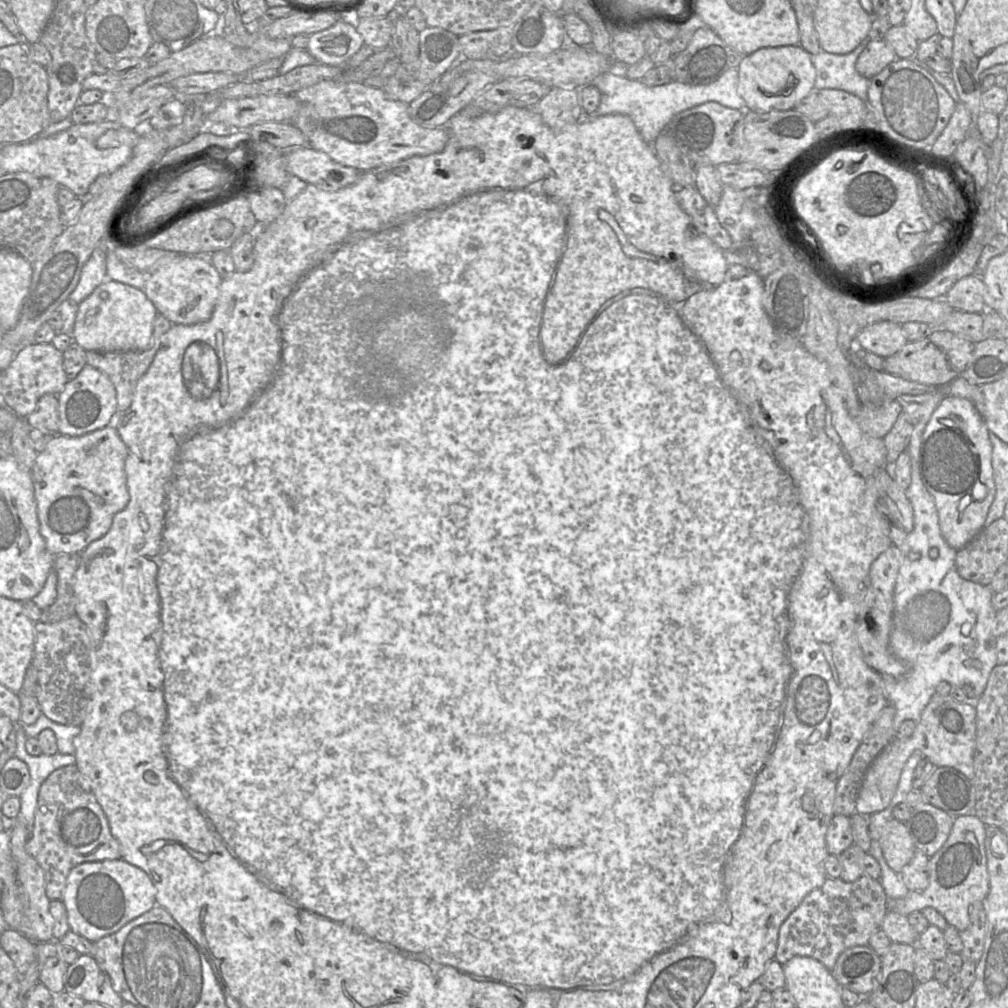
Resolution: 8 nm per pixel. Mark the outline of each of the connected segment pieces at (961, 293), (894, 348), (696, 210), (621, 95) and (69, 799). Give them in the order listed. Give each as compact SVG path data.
M969 275L957 281L947 292L946 302L954 309L968 313L982 313L985 307L983 277Z
M875 322L863 328L855 338L855 345L882 358L896 354L908 340L900 324Z
M677 187L674 192L679 206L691 218L698 231L720 248L732 249L732 239L720 225L714 207L706 202L695 187Z
M730 68L715 81L702 85L691 85L671 80L663 85L647 86L640 80L629 79L621 71L613 69L598 75L591 84L599 89L601 100L596 112L586 118L613 114L628 116L642 139L649 145L660 133L664 132L667 124L676 114L703 103L714 101L728 108L747 110L746 102L737 92L737 68Z
M75 765L56 769L42 783L25 849L44 871L45 892L50 900L62 900L68 874L75 866L121 858L119 841L112 835L87 778Z

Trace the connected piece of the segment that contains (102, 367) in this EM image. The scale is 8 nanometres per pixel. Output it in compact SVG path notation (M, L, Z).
M157 313L153 321L153 334L150 346L141 351L86 351L86 365L92 366L113 383L118 412L127 410L133 400L140 378L150 367L161 344L161 337L170 329L172 323Z

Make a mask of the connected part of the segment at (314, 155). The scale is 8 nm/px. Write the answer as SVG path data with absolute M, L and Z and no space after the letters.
M311 147L293 148L287 155L287 171L327 192L335 192L354 184L362 171L344 166L327 154Z

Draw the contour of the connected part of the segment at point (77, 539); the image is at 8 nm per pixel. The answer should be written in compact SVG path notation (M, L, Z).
M108 425L81 436L55 435L48 438L45 449L38 453L31 468L40 533L53 555L81 553L91 542L105 535L116 513L129 503L125 460L128 448L117 429Z

